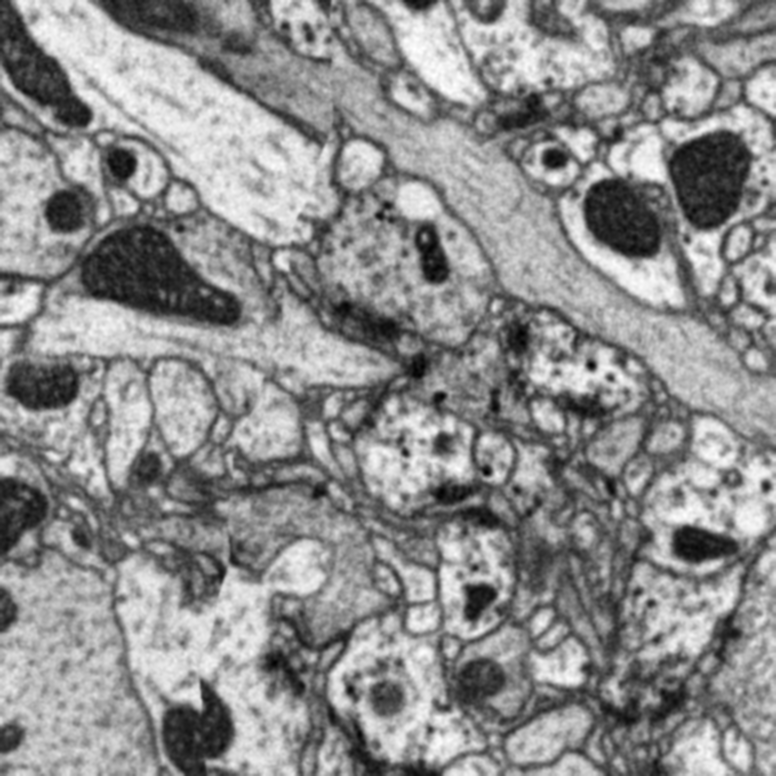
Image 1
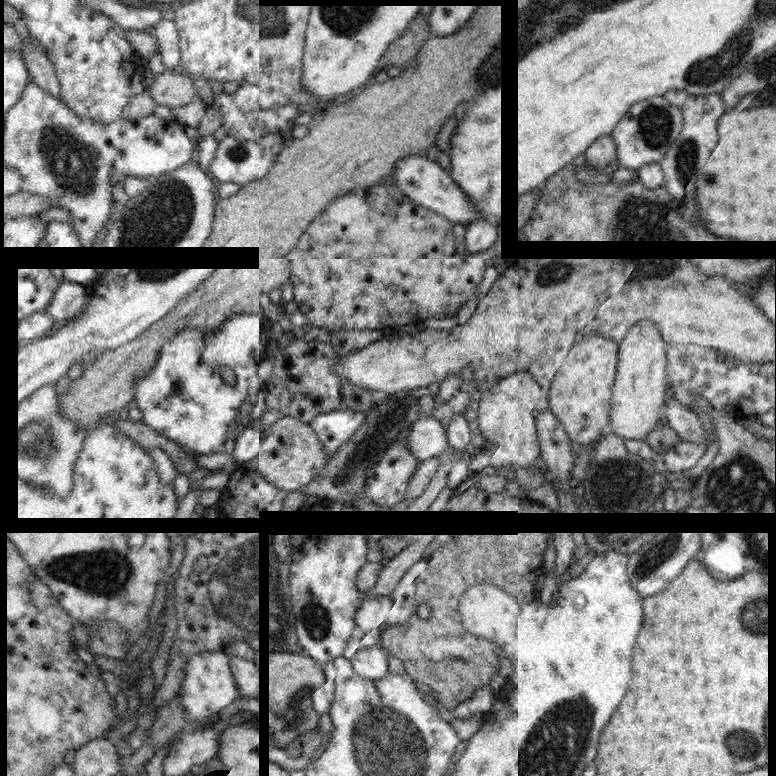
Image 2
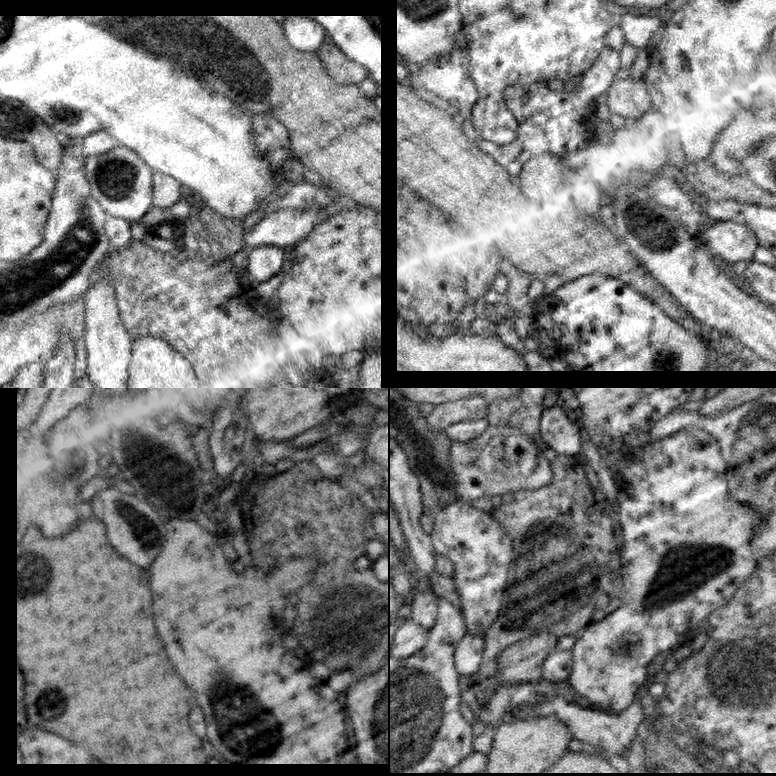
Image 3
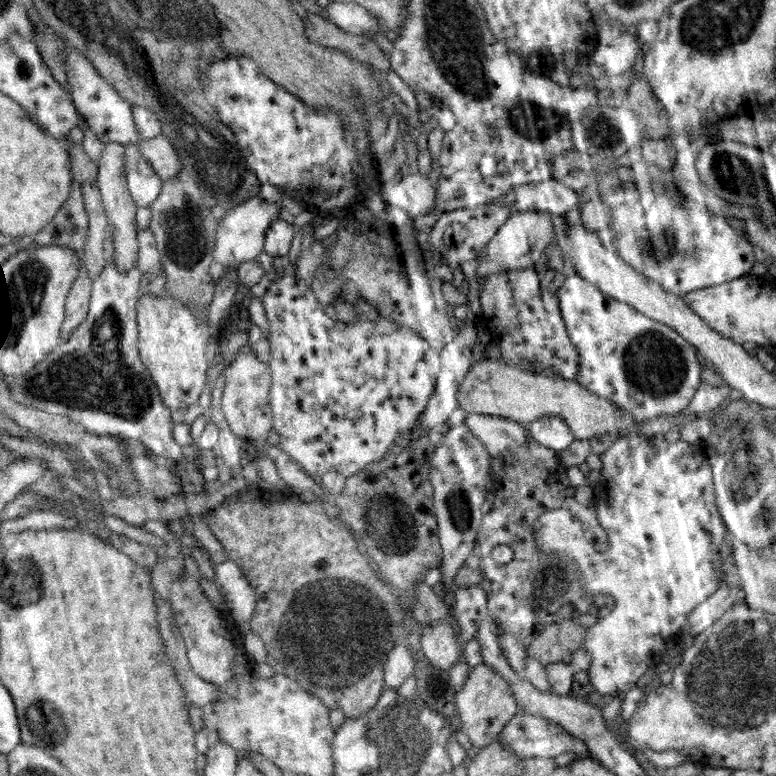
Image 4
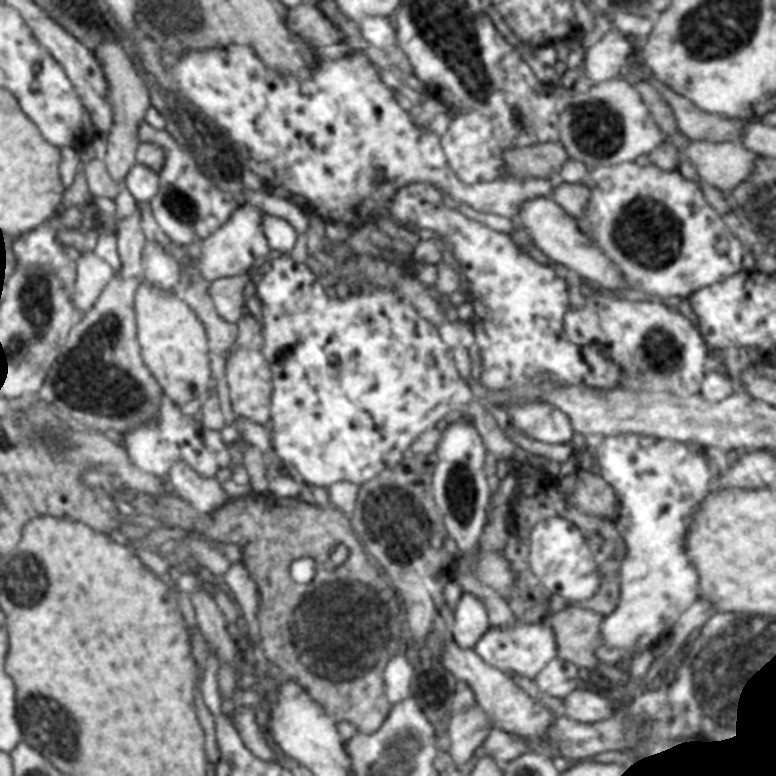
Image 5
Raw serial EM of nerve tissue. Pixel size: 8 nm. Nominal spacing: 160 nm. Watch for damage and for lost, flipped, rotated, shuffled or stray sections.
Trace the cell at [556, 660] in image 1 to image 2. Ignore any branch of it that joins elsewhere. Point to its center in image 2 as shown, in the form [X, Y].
[207, 687]

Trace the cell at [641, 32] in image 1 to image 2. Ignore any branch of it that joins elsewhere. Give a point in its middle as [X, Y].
[165, 33]

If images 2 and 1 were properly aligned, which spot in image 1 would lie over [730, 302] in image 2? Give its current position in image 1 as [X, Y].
[33, 314]

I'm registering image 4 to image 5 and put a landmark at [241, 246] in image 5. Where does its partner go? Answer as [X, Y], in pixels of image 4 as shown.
[241, 246]

